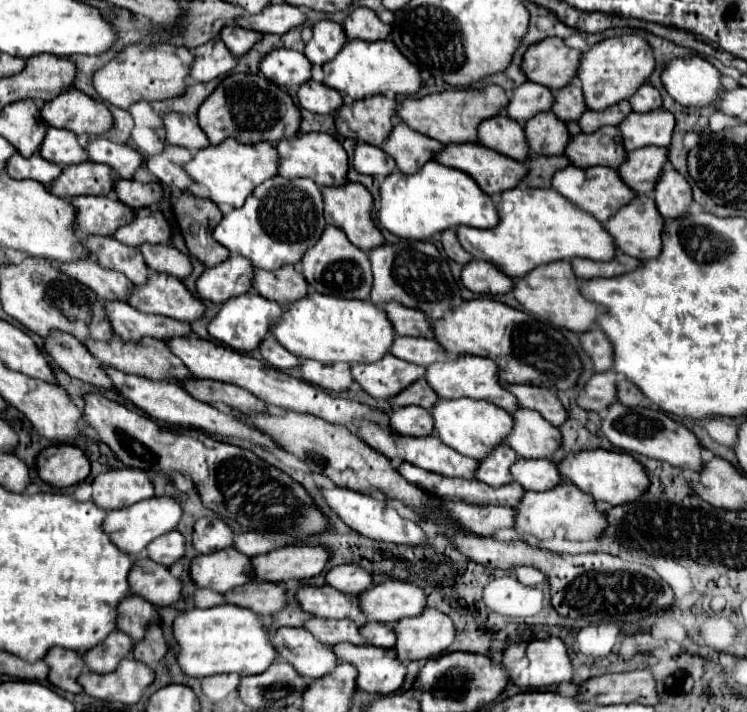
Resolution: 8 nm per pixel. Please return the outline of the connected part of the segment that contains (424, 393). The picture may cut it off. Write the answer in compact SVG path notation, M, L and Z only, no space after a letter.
M418 379L418 381L414 381L412 385L408 385L406 389L402 389L398 395L394 395L392 399L390 399L390 403L392 405L396 405L396 407L406 407L406 405L418 405L418 407L424 407L424 409L428 409L428 407L432 407L432 403L438 399L438 395L432 391L432 395L430 395L430 387L426 385L426 381L424 379Z

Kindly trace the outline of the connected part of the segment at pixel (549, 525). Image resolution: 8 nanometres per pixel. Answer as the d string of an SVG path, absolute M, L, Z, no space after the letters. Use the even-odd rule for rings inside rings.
M560 483L548 491L526 491L514 511L514 529L520 537L532 535L536 539L550 539L554 535L562 535L570 541L594 541L606 527L606 515L596 511L596 503L590 495L570 483Z

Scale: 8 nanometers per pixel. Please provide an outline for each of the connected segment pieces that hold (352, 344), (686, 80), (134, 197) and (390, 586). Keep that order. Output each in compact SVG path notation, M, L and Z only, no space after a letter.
M308 289L308 295L286 305L282 317L272 323L270 335L290 353L300 359L314 359L320 363L374 363L382 359L394 339L392 323L384 311L368 301L330 297Z
M700 55L672 59L660 79L670 97L684 107L714 105L722 91L718 69Z
M116 179L114 181L116 197L132 209L148 207L162 197L162 187L158 183L140 183L136 179Z
M386 581L364 591L360 595L360 607L368 619L396 623L404 617L422 615L426 609L426 593L416 583Z

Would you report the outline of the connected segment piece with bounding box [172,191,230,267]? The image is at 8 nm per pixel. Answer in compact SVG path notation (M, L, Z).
M182 191L178 197L172 197L172 215L192 257L206 267L214 267L228 259L228 249L214 241L210 229L210 221L222 219L216 203L200 199L190 191Z

